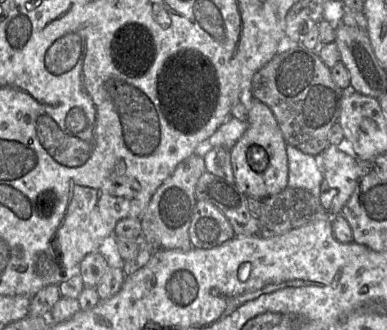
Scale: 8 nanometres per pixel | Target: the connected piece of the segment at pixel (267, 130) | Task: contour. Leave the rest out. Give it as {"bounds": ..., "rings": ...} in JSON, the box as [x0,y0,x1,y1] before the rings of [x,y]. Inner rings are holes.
{"bounds":[230,98,288,200],"rings":[[[252,98],[248,109],[248,128],[230,150],[236,186],[247,196],[259,200],[275,195],[287,187],[288,159],[286,141],[277,120],[264,103]]]}

